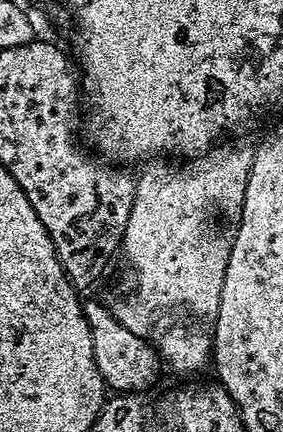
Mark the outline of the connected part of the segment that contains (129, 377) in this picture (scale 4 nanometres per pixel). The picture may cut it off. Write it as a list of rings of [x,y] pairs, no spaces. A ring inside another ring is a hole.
[[[83,301],[83,314],[89,323],[89,331],[93,339],[93,359],[97,359],[97,371],[101,371],[101,379],[108,390],[114,391],[119,395],[139,395],[142,389],[147,389],[159,377],[161,370],[161,358],[157,352],[156,346],[149,343],[146,336],[139,336],[123,327],[114,317],[112,310],[106,305],[103,306],[99,301]]]

